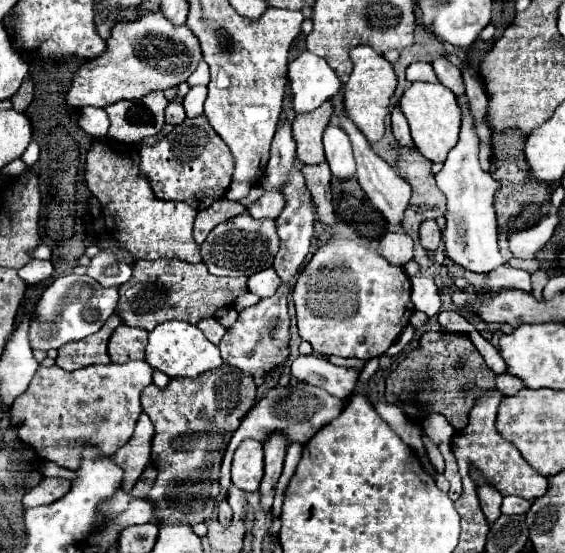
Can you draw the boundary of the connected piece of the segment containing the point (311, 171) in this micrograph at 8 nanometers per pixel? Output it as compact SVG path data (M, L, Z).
M317 164L317 166L303 166L301 168L305 182L307 182L307 190L313 196L315 208L317 208L317 218L323 224L335 224L335 212L333 212L333 204L331 204L331 172L329 172L329 164Z

